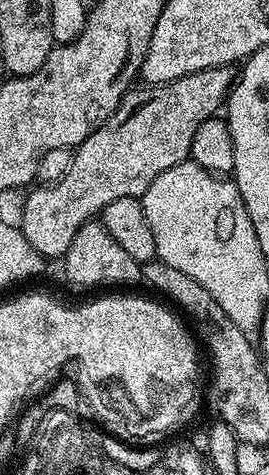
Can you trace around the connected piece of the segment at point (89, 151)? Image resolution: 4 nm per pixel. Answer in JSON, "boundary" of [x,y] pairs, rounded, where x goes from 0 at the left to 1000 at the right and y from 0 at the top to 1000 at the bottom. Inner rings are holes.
{"boundary":[[[807,139],[714,152],[669,168],[639,168],[595,181],[546,179],[528,185],[543,189],[502,187],[472,196],[409,251],[372,259],[271,318],[253,362],[238,362],[227,379],[130,389],[108,402],[115,408],[82,434],[82,476],[74,474],[89,505],[104,505],[112,520],[152,535],[160,545],[227,545],[268,514],[268,497],[297,488],[316,467],[361,461],[390,434],[416,429],[416,421],[524,419],[528,406],[558,394],[565,379],[580,379],[580,371],[595,371],[595,362],[625,362],[625,354],[703,335],[729,269],[743,269],[758,253],[799,246],[829,229],[855,183],[877,171],[874,149],[862,149],[855,139]]]}

